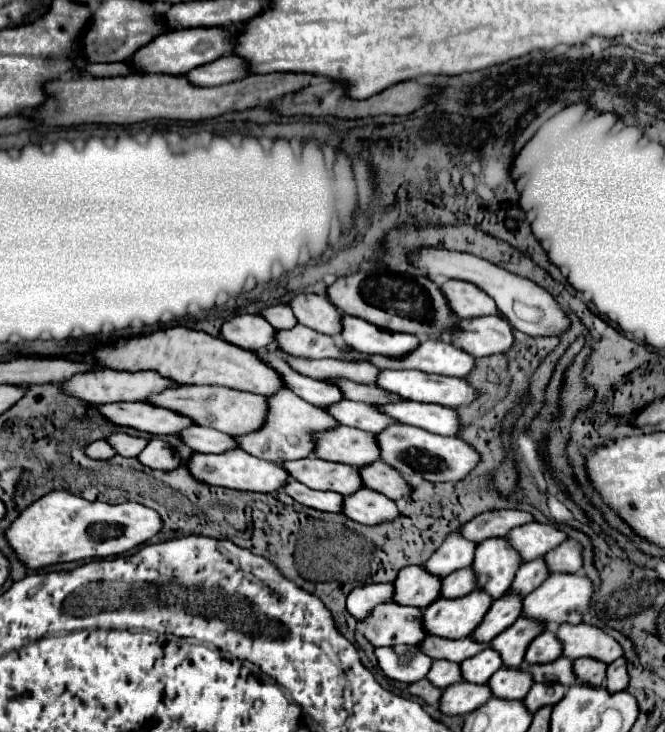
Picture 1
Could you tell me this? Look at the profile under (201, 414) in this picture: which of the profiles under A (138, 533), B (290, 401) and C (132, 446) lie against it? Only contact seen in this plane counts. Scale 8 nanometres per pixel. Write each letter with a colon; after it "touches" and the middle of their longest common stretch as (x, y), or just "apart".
A: apart
B: touches (263, 425)
C: apart

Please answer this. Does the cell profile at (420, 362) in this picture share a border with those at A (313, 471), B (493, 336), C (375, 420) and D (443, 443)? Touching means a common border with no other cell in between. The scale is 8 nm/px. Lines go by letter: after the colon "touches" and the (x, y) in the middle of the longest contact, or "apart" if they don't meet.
A: apart
B: touches (459, 347)
C: apart
D: apart

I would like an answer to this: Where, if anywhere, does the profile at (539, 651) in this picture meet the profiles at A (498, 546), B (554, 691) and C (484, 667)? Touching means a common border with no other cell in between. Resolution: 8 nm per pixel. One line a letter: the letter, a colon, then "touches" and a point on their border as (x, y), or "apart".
A: apart
B: apart
C: apart

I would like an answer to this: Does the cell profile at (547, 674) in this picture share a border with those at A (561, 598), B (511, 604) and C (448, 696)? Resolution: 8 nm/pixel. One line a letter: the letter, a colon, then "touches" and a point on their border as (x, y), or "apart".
A: apart
B: apart
C: apart

